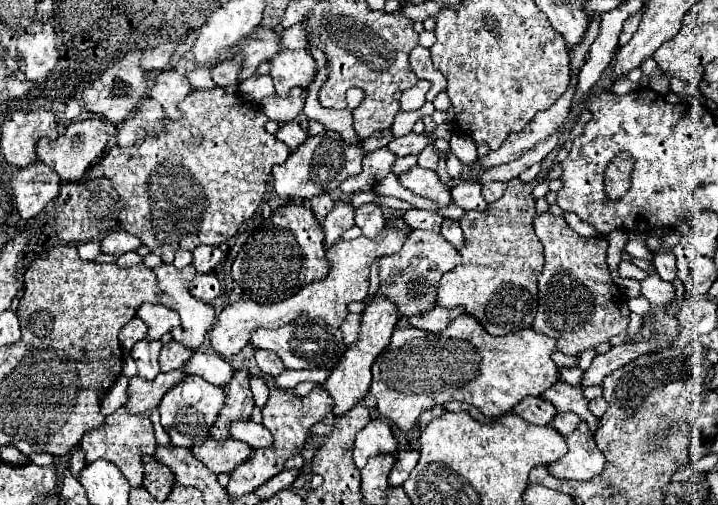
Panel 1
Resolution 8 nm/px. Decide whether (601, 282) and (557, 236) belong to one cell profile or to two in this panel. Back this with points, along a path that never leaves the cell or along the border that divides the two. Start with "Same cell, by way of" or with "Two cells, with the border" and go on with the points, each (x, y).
Same cell, by way of (580, 271), (568, 264)

